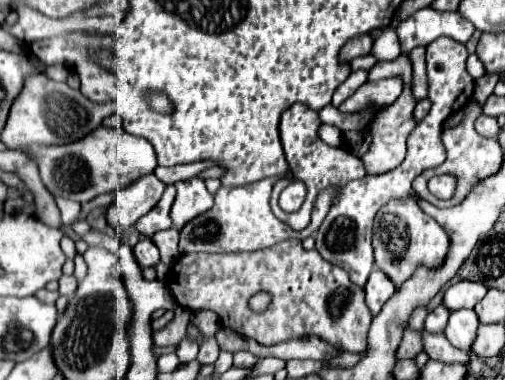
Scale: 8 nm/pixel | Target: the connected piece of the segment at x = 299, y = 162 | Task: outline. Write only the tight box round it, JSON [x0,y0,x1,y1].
[271,104,367,230]

